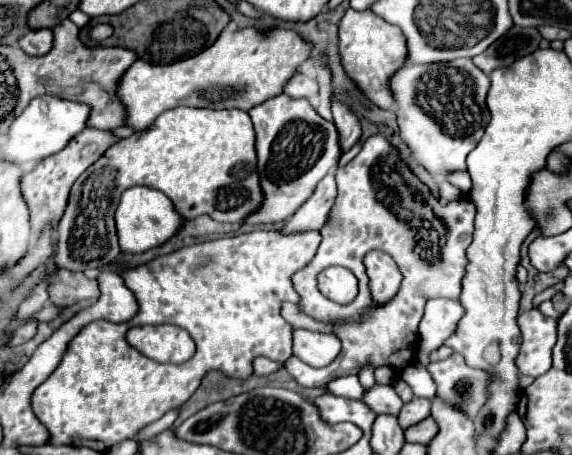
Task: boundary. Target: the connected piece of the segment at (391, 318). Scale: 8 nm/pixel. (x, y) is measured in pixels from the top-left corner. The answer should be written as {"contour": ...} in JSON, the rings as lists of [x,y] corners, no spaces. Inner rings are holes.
{"contour":[[[372,135],[360,153],[346,165],[336,171],[336,185],[338,185],[338,197],[330,211],[330,219],[322,227],[322,243],[314,255],[314,259],[300,269],[294,275],[294,289],[300,295],[298,309],[332,327],[332,333],[342,341],[340,355],[322,369],[314,369],[306,363],[302,363],[298,357],[290,357],[284,367],[288,373],[296,379],[302,387],[326,387],[330,381],[344,377],[344,375],[356,375],[362,365],[368,361],[374,367],[388,365],[396,371],[402,371],[406,365],[410,365],[416,357],[416,343],[418,343],[418,323],[424,313],[424,305],[428,299],[444,297],[444,299],[458,299],[462,291],[462,279],[466,275],[466,249],[472,243],[474,235],[474,217],[476,217],[476,205],[470,197],[456,199],[452,203],[438,203],[436,197],[428,191],[426,185],[422,185],[418,179],[414,179],[408,171],[408,167],[398,159],[396,149],[382,137]],[[388,171],[388,177],[400,177],[414,195],[414,213],[410,213],[410,223],[406,219],[400,219],[392,209],[386,207],[378,199],[376,187],[374,187],[374,173]],[[370,249],[386,251],[390,257],[394,257],[400,273],[402,273],[402,285],[398,293],[382,303],[372,307],[372,295],[368,287],[368,275],[364,267],[364,255]],[[332,265],[348,267],[358,283],[360,293],[356,301],[348,305],[338,305],[326,299],[318,287],[316,287],[316,275]]]}

